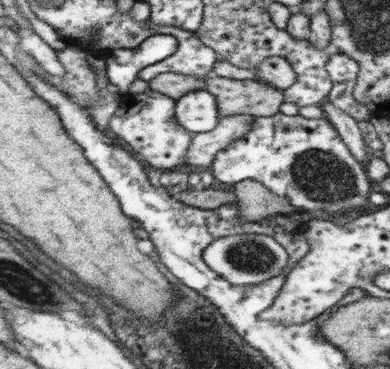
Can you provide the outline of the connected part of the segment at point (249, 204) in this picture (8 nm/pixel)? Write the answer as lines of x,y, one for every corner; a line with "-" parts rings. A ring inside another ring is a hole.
254,179
234,184
234,194
238,198
240,224
266,223
268,216
296,212
290,199
275,195

